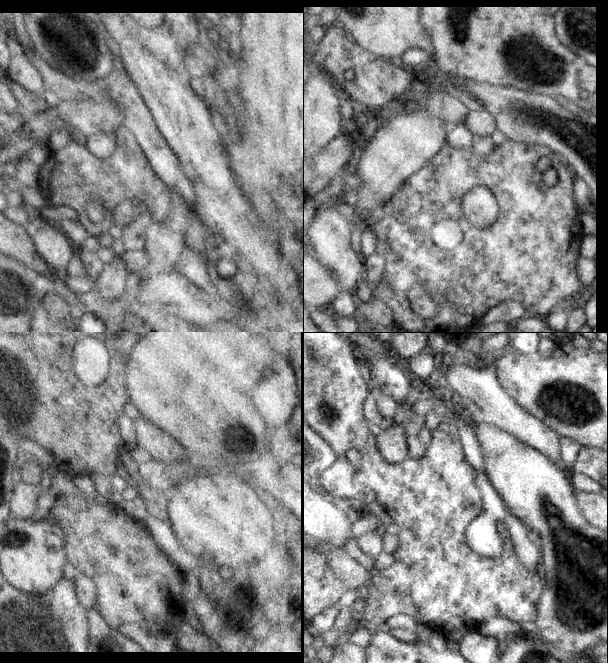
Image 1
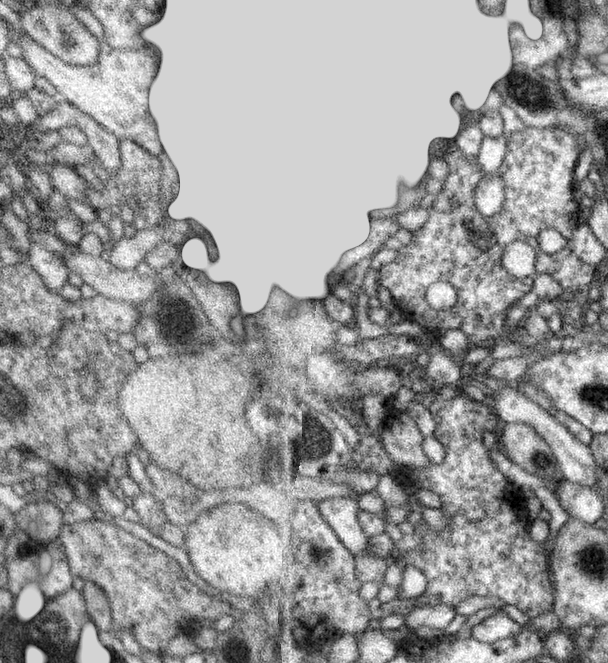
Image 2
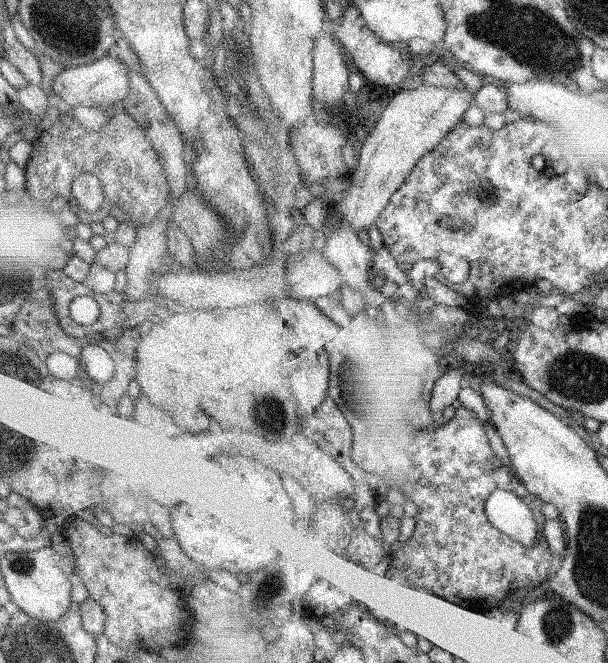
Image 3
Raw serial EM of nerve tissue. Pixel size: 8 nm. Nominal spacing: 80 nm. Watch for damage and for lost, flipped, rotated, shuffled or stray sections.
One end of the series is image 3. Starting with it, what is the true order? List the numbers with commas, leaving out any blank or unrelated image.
3, 1, 2

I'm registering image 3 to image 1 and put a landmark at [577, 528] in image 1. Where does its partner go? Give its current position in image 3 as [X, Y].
[603, 499]

